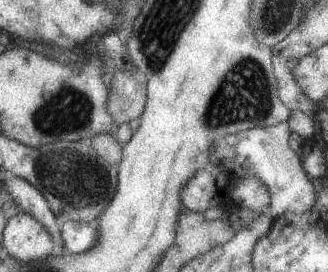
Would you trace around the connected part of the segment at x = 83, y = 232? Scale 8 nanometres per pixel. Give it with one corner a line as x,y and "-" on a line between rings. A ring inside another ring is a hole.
97,220
90,223
80,223
80,221
67,221
59,225
62,245
65,252
78,255
88,249
92,249
98,241
96,233

